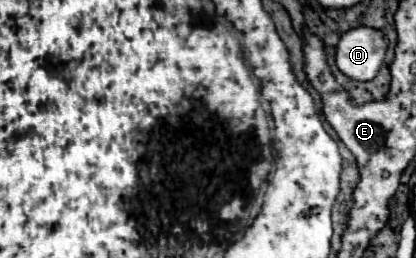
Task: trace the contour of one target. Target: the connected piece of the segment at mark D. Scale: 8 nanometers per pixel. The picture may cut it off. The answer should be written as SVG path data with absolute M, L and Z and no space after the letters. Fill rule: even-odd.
M354 27L340 35L336 43L336 65L354 81L370 81L376 77L388 41L382 31L372 27Z

